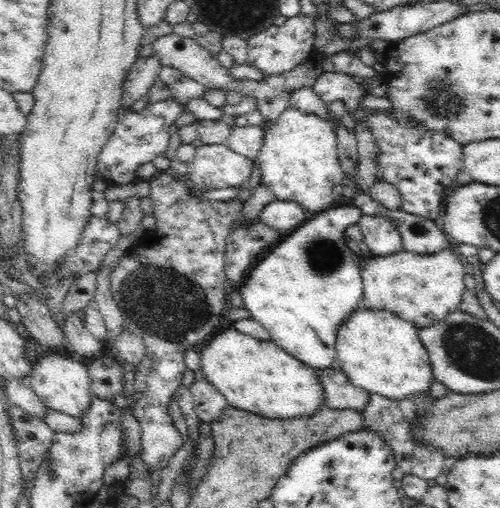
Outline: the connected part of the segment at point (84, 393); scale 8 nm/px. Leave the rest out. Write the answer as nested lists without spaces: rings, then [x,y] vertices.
[[[45,351],[39,354],[38,359],[32,363],[31,372],[22,381],[35,391],[35,394],[47,408],[75,418],[79,418],[91,402],[92,392],[89,388],[90,376],[87,367],[57,351]]]

